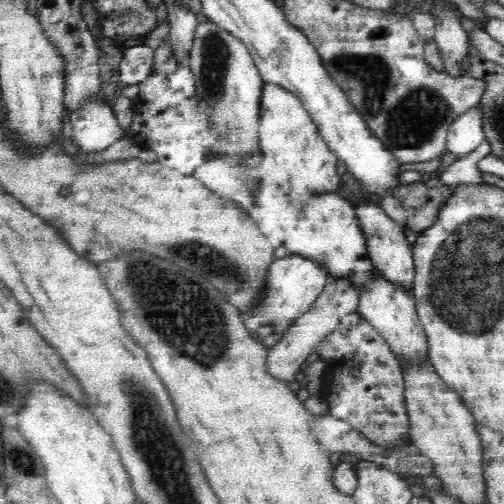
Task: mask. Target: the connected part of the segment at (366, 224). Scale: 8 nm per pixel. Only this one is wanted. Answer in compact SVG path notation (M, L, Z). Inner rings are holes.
M362 201L354 207L360 228L366 237L367 255L372 260L376 273L381 274L391 284L398 285L399 288L406 289L407 292L413 294L415 266L413 265L412 248L408 244L402 227L392 221L379 205Z

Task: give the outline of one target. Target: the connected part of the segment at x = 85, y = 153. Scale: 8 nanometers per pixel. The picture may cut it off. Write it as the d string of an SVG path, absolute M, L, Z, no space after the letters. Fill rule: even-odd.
M102 96L89 98L87 103L81 106L81 109L69 115L73 126L74 144L80 148L80 152L75 154L79 160L86 160L90 154L108 148L110 144L114 144L116 140L123 137L117 118L112 113L110 106L104 102Z

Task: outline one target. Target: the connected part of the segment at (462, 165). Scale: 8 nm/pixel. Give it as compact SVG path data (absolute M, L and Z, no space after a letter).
M484 141L476 150L464 158L456 159L443 172L437 172L435 175L442 181L442 184L452 186L454 184L478 184L483 182L480 177L480 170L477 167L480 160L490 154L490 145Z

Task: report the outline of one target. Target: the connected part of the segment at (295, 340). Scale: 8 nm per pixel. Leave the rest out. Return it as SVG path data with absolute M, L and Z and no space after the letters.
M328 279L323 292L313 307L298 318L298 322L286 332L286 336L280 342L268 349L266 369L268 369L270 375L278 380L294 381L296 373L301 371L300 365L305 362L304 360L306 360L308 354L312 352L316 342L322 341L326 334L329 334L340 323L340 318L344 314L350 312L350 310L355 310L358 306L359 291L350 282Z

